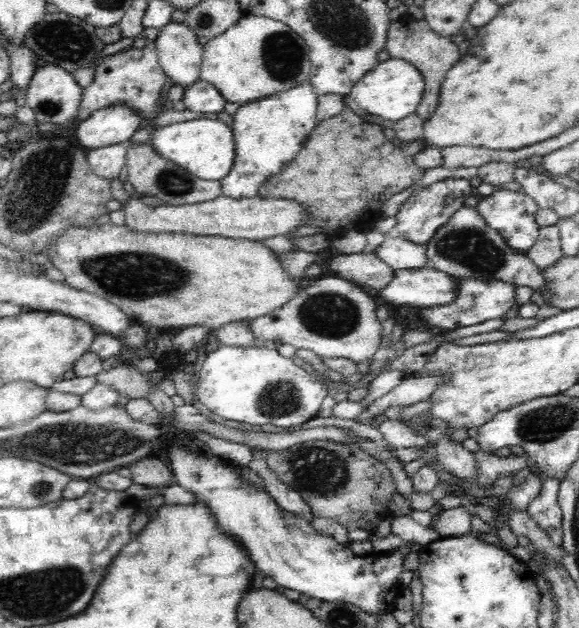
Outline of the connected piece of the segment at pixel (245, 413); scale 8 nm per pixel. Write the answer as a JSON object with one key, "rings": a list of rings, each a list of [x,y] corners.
{"rings":[[[222,345],[208,353],[198,369],[197,397],[210,411],[228,421],[250,425],[271,423],[278,427],[300,425],[317,417],[322,399],[328,396],[322,383],[302,367],[272,349]]]}

